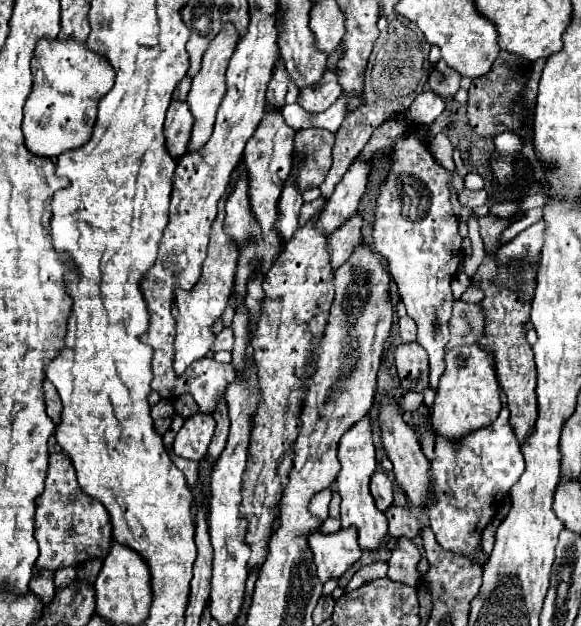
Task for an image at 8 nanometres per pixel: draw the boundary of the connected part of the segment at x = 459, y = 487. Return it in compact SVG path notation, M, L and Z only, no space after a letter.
M507 408L501 410L489 432L475 432L463 442L437 438L431 460L431 500L427 504L429 524L437 542L449 552L473 556L479 550L483 528L495 516L519 474L523 474L523 454L509 424Z

